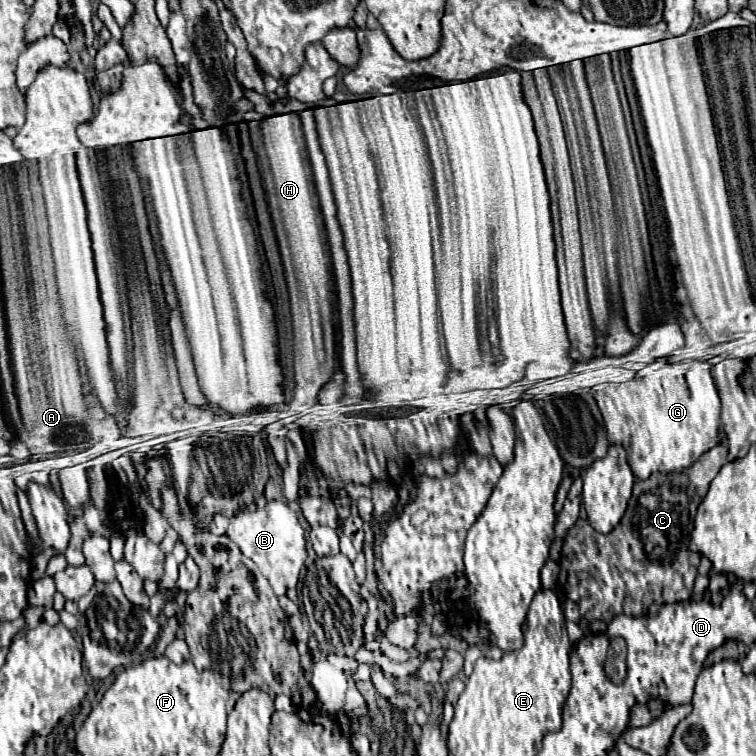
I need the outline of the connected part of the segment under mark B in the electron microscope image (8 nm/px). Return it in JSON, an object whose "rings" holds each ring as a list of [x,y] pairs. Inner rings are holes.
{"rings":[[[269,501],[257,511],[243,511],[231,517],[227,537],[249,557],[259,571],[269,579],[275,595],[285,595],[289,587],[295,587],[299,573],[305,567],[307,559],[307,541],[305,531],[297,521],[297,515],[281,501]]]}

